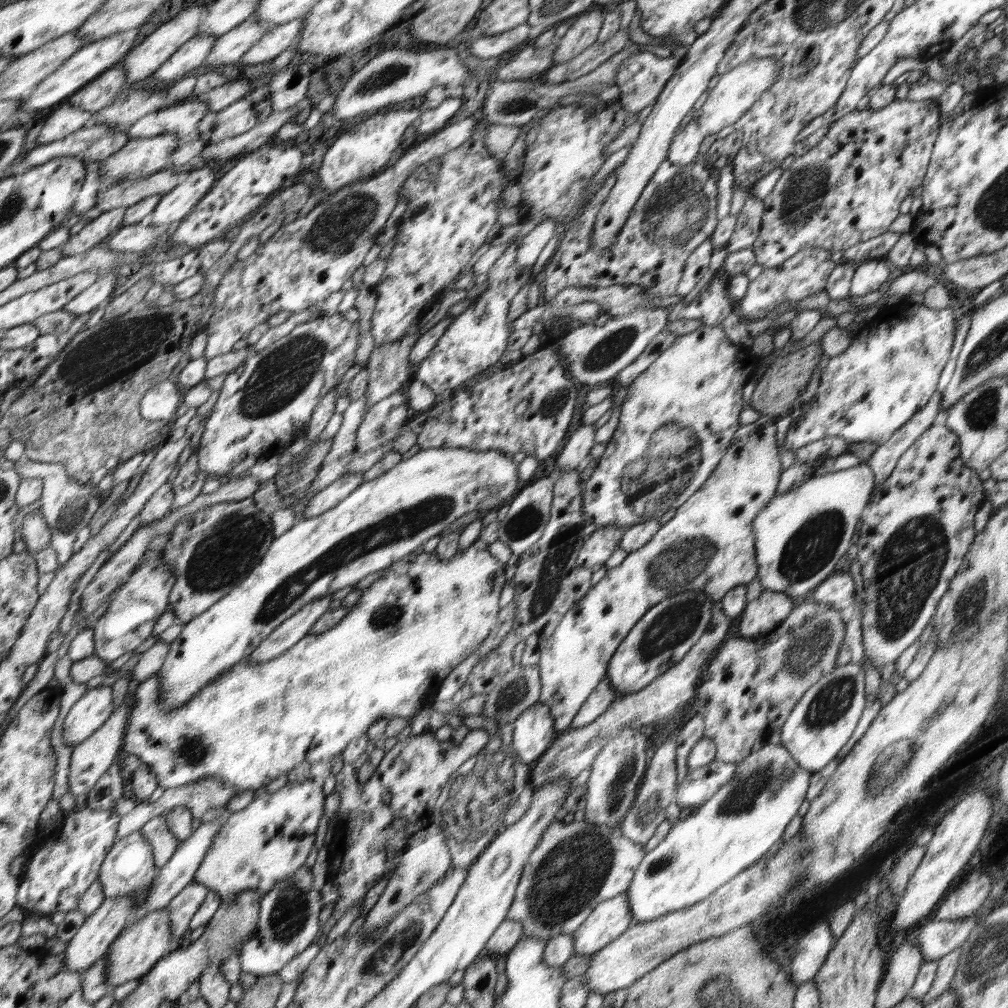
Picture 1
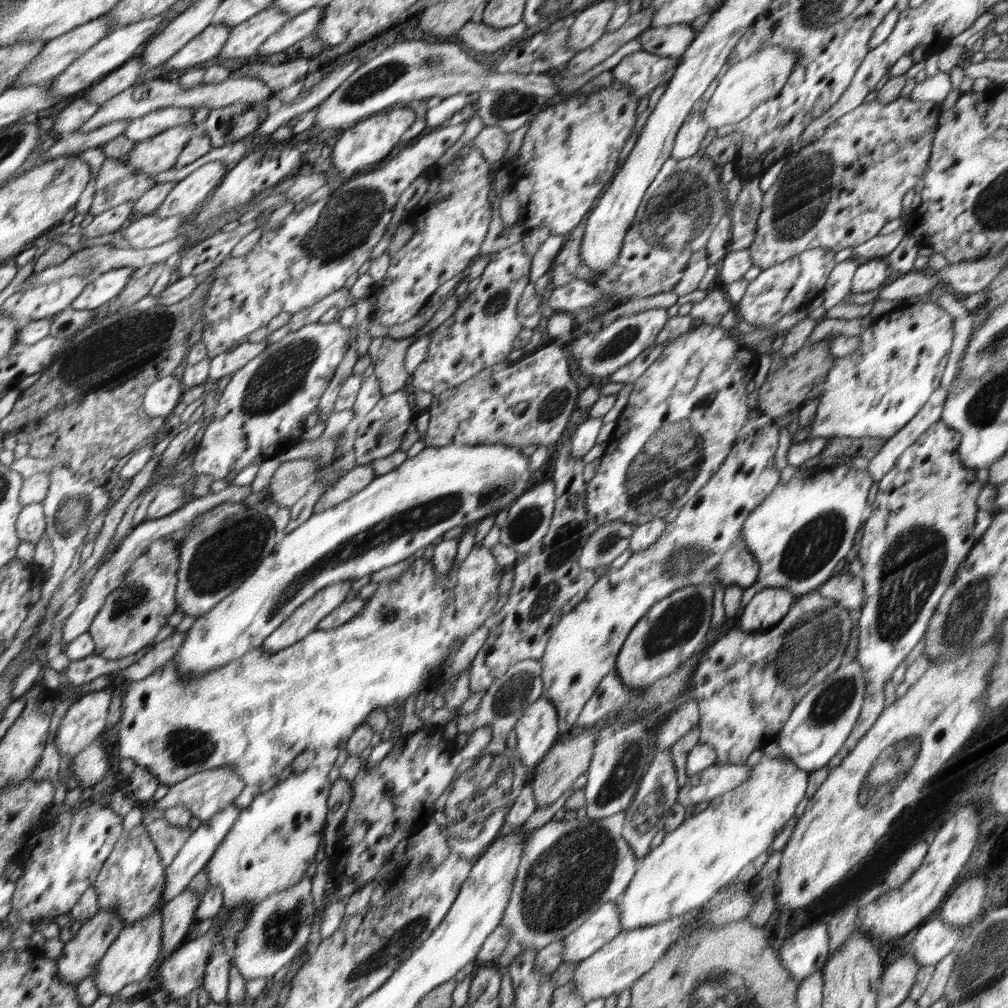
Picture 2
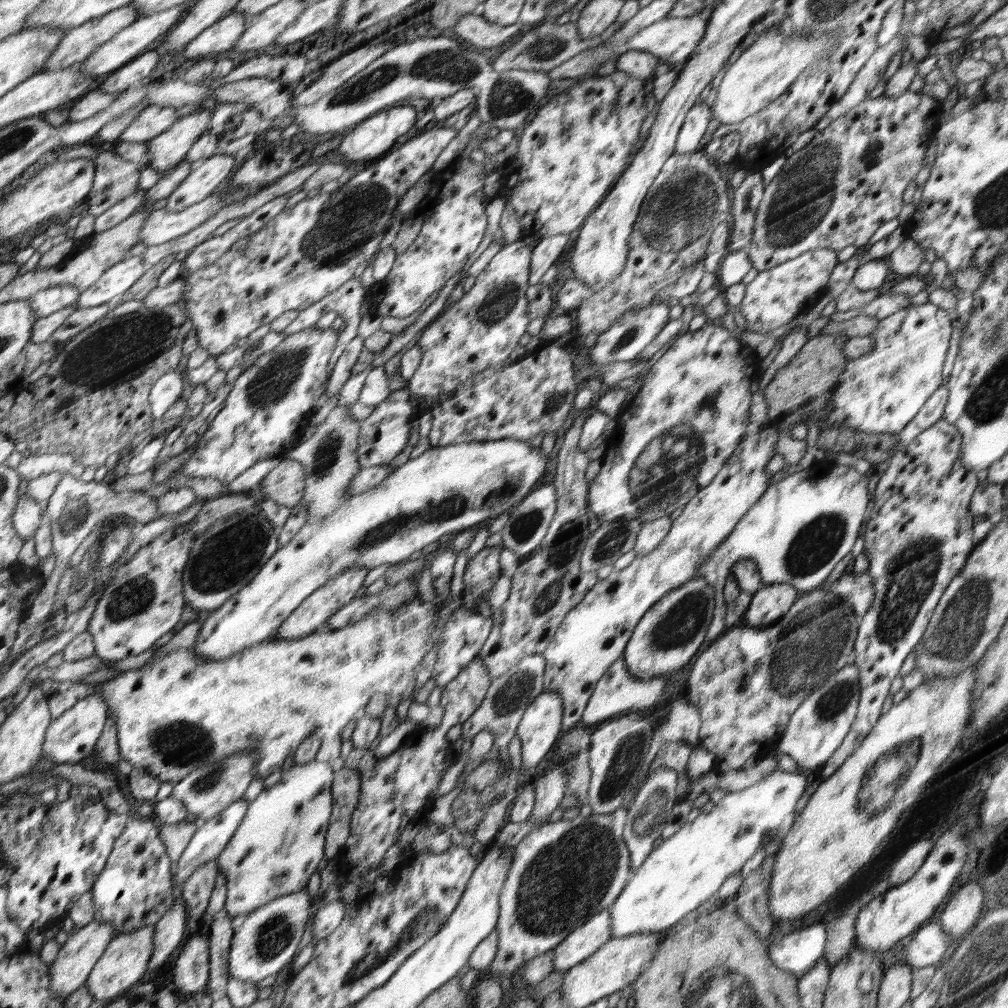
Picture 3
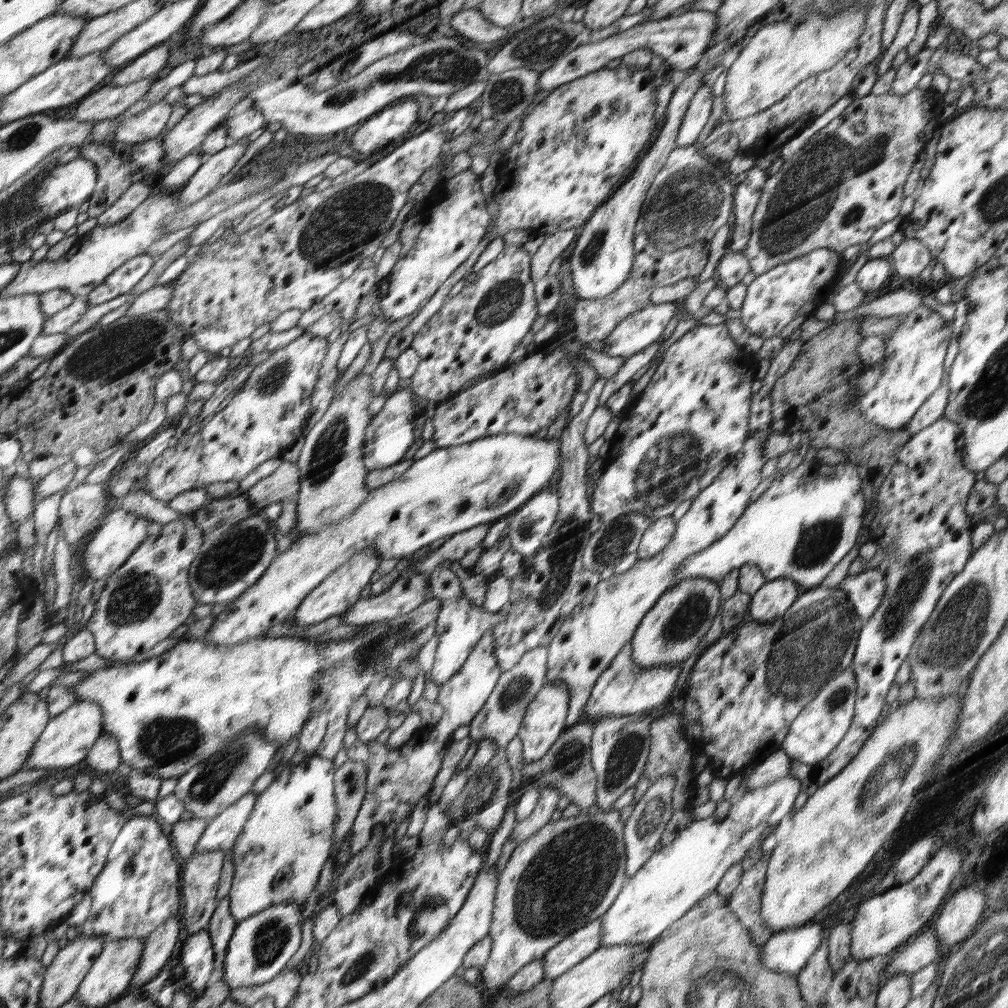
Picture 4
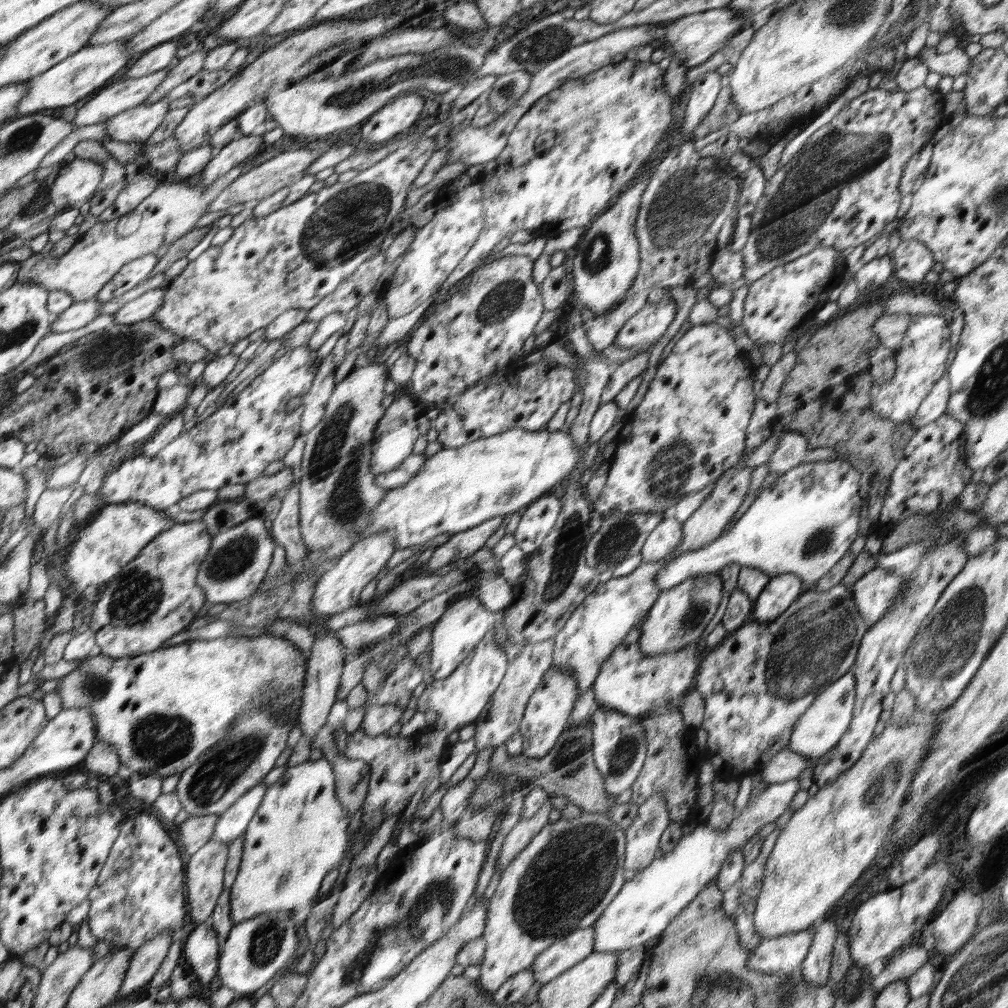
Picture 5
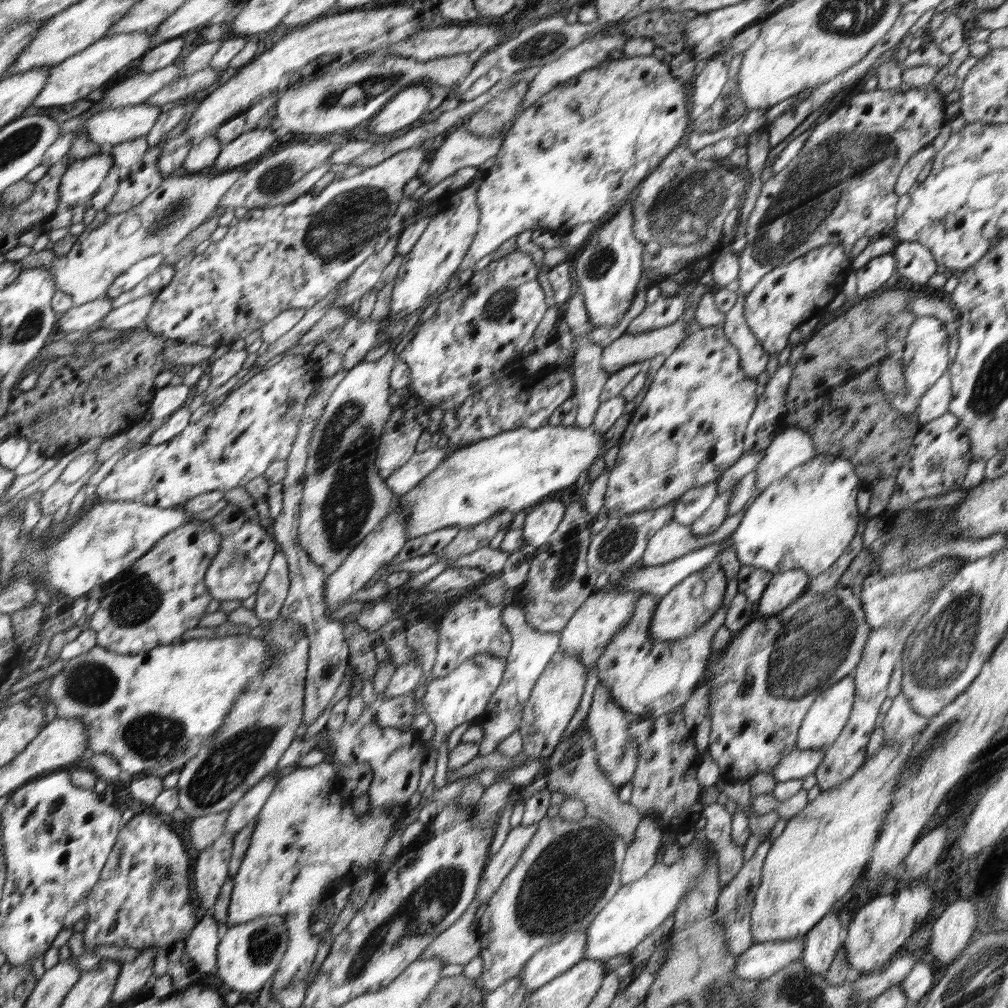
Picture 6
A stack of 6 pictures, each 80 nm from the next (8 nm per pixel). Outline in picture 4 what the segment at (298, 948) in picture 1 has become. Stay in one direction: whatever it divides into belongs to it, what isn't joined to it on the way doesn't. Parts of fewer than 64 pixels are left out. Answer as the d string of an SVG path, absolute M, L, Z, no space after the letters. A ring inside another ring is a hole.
M282 901L269 906L237 923L232 933L224 959L223 980L230 989L264 984L278 976L284 964L295 956L300 946L300 910L292 901Z

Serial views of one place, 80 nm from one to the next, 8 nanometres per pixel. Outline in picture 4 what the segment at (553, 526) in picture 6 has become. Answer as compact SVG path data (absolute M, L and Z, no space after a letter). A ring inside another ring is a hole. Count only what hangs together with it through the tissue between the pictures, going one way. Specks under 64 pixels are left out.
M545 490L510 514L507 538L510 539L512 550L524 558L536 553L551 530L558 509L557 491Z

